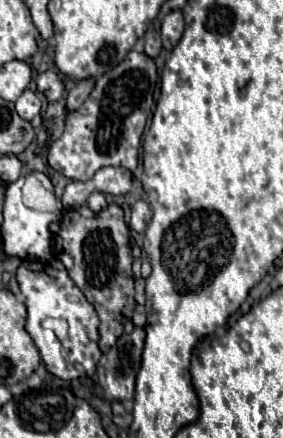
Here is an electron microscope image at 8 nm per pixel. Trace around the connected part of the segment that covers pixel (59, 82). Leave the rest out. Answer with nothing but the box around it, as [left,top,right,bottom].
[37,71,65,101]

